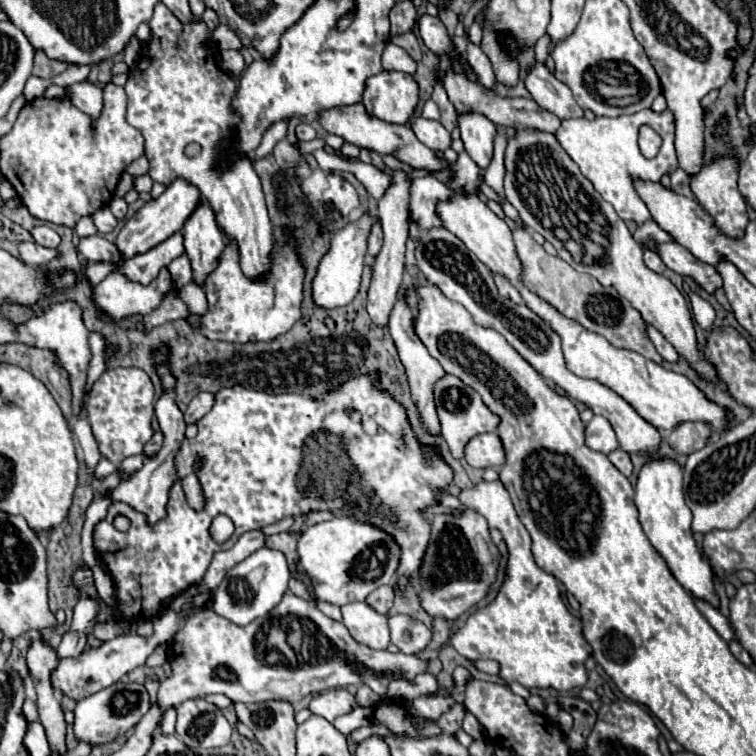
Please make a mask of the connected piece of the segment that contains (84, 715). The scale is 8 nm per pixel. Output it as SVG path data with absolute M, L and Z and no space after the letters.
M116 682L76 704L74 710L74 734L78 740L88 740L92 744L110 742L116 736L126 734L134 728L140 718L150 710L150 694L144 684L138 682Z

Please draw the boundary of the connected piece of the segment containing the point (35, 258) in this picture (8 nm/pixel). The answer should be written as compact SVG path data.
M22 242L20 244L20 258L26 264L42 266L42 264L50 264L54 258L58 258L58 250L56 248L40 246L36 242Z

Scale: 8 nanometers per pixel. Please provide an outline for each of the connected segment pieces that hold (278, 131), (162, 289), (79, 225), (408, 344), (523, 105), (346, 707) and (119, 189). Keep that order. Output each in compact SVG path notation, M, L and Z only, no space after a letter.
M288 119L281 120L280 122L274 123L265 132L262 141L258 148L255 150L254 159L252 162L266 157L268 154L272 153L275 145L283 138L288 129Z
M166 268L148 286L136 284L120 272L112 272L96 284L92 298L104 320L122 320L132 314L152 312L170 288L172 284Z
M84 216L84 218L80 218L80 220L76 222L74 230L76 230L76 234L78 234L80 238L86 238L86 236L94 236L94 234L98 232L90 216Z
M400 294L398 296L398 302L390 314L390 324L388 324L388 330L392 334L392 340L394 340L394 346L398 350L398 356L400 356L400 362L404 364L406 368L406 376L408 376L408 384L410 384L410 394L412 394L412 400L416 404L416 410L420 414L420 422L424 426L424 430L432 436L438 436L440 434L440 422L438 422L438 416L436 416L436 406L434 406L434 394L432 394L432 386L438 378L442 378L446 372L444 368L440 366L440 362L436 358L432 358L426 350L426 346L420 342L420 338L416 336L414 332L414 326L412 326L412 320L414 320L414 312L412 308L408 306L406 298Z
M438 68L438 80L444 84L444 90L450 98L450 102L454 104L456 112L458 114L464 114L464 112L480 112L484 114L486 118L490 118L494 124L498 126L510 126L510 128L530 128L530 130L542 130L542 132L550 132L550 134L556 134L556 130L560 128L560 120L546 112L546 110L540 110L538 104L530 98L500 98L496 92L492 90L486 90L484 86L476 84L476 82L470 82L464 74L458 74L454 72L452 68L448 68L446 72L440 72Z
M334 688L314 696L308 708L312 714L332 722L338 716L348 714L352 710L352 702L354 702L354 696L346 688Z
M123 172L118 185L114 191L115 197L123 198L127 192L134 188L134 179L133 176L127 172Z

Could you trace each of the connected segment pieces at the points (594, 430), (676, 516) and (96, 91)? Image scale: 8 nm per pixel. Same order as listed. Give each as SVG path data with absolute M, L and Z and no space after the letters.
M594 416L586 424L586 446L602 454L610 454L612 450L618 448L612 424L604 416Z
M672 460L648 462L638 474L638 482L634 490L636 490L634 504L640 514L640 526L646 538L650 540L650 544L654 546L654 550L666 560L674 578L682 584L686 592L690 592L696 600L704 600L718 610L720 598L714 588L714 572L708 558L704 558L704 550L694 540L692 512L684 502L680 466Z
M80 82L80 84L72 84L70 88L70 102L80 108L82 112L86 112L92 120L100 118L100 110L104 106L102 100L102 88L90 82Z

